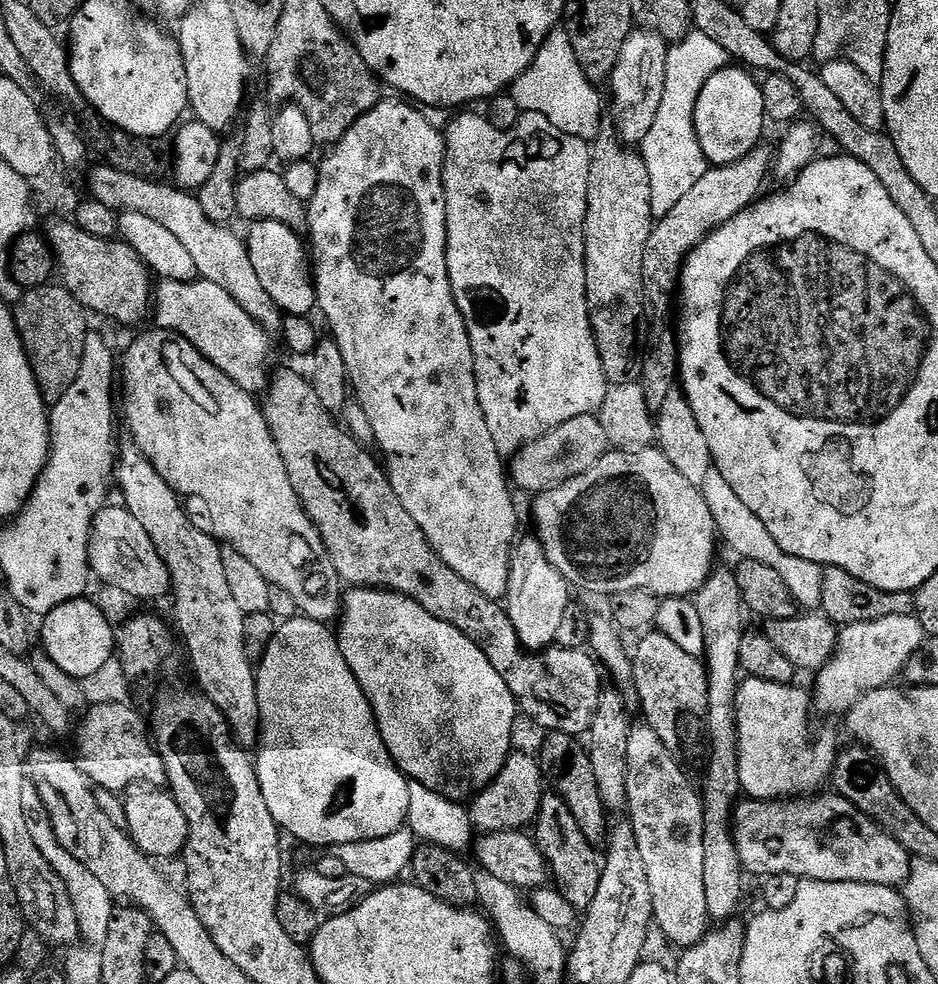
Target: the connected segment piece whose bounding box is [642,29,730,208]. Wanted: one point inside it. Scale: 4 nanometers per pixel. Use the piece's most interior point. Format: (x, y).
(673, 156)

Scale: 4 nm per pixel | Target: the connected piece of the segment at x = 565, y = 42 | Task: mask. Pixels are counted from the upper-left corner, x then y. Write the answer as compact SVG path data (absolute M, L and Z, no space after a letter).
M553 30L538 50L534 62L510 85L512 100L521 113L542 114L558 130L579 140L592 142L602 132L600 126L600 96L597 85L591 84L578 66L570 34L566 30Z

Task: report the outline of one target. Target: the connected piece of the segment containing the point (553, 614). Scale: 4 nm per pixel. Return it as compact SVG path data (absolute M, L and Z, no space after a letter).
M535 535L521 539L515 545L512 554L512 569L506 597L506 611L520 644L530 652L543 652L553 647L558 638L558 629L562 627L562 617L570 603L570 585L563 574L552 565L546 550Z

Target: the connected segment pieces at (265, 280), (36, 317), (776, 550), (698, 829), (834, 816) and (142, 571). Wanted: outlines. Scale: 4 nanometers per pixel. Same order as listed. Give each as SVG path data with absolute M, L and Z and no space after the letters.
M257 220L251 225L252 228L246 235L246 243L248 253L250 254L250 262L254 262L254 270L258 270L258 278L262 281L262 286L266 286L266 294L270 294L272 301L276 303L276 307L281 313L287 314L281 323L282 337L287 346L296 354L311 355L315 348L318 336L315 335L309 322L303 320L300 316L308 316L317 307L316 302L316 286L314 283L314 272L310 267L310 252L299 235L293 232L282 222L274 222L273 220Z
M49 282L41 288L27 289L14 305L14 315L16 329L24 343L24 352L36 375L40 393L49 405L54 405L62 398L62 394L66 394L66 390L70 390L70 386L74 386L74 378L78 378L90 331L89 313L68 288Z
M715 466L709 470L702 491L706 498L706 506L710 506L710 514L714 514L719 539L723 543L725 540L737 552L737 557L764 563L776 570L786 582L786 586L790 588L790 594L796 599L796 603L801 609L819 609L822 602L824 568L806 558L786 554L782 550L782 546L778 546L778 542L774 542L770 530L766 530L766 526L762 526L762 522L750 510L750 506L746 506L746 502L742 502L742 498L738 498L738 494L734 494L734 490L730 490L726 478L722 478L722 474Z
M636 724L627 742L627 800L628 821L633 826L643 857L655 925L679 949L692 948L707 935L710 928L706 910L706 886L703 885L704 805L699 791L692 786L672 753L656 732L647 724Z
M809 794L803 798L783 800L741 799L732 814L732 837L736 843L740 866L749 877L767 878L774 874L794 874L803 882L862 882L870 886L899 889L908 880L914 860L866 814L851 805L846 798L829 794Z
M105 506L92 523L92 536L88 539L88 567L91 575L104 584L133 596L136 600L160 600L169 595L172 579L164 560L158 554L150 534L123 506Z

